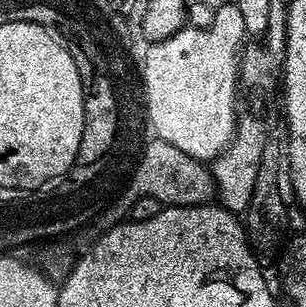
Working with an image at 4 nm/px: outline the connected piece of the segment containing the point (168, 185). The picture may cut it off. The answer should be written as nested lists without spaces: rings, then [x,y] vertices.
[[[152,137],[151,143],[138,155],[130,175],[132,195],[156,198],[163,206],[198,208],[216,197],[215,177],[200,159],[181,152],[181,148]]]

